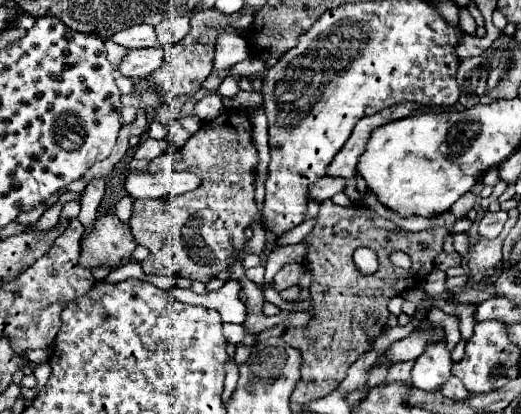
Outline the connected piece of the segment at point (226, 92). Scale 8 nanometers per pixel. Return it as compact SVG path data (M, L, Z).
M228 76L222 84L220 84L220 88L218 88L218 92L222 94L222 96L226 96L226 98L236 98L236 94L240 92L242 88L240 88L240 78L234 78L234 76Z

